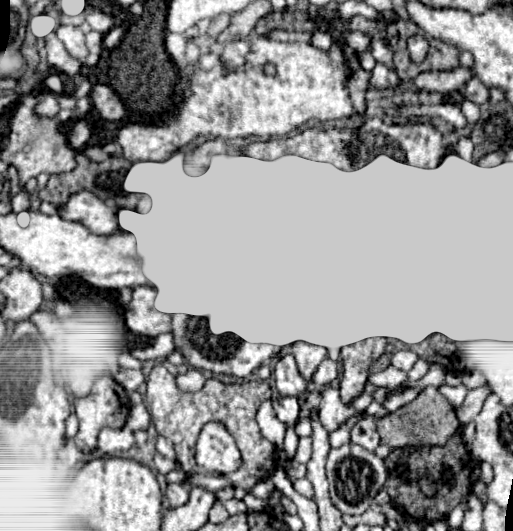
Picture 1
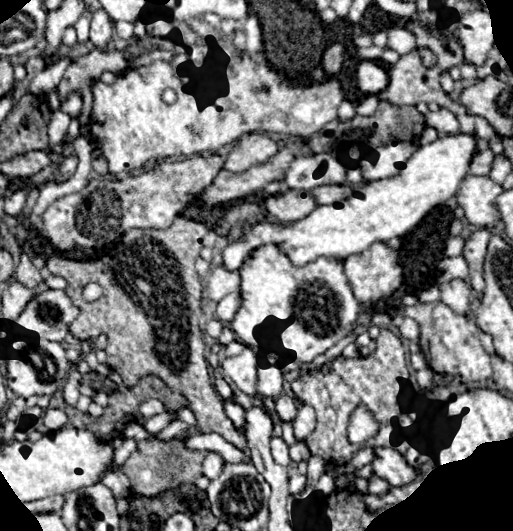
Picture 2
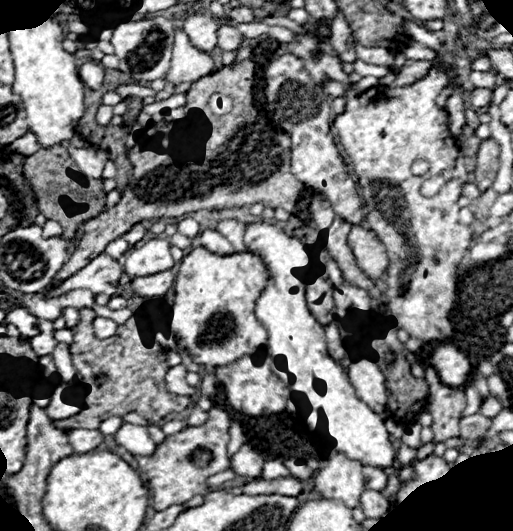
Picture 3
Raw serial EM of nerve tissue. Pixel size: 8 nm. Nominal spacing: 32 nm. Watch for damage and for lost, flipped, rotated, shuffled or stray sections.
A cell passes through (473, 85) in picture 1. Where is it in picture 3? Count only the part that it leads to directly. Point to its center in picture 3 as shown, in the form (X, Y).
(320, 5)

